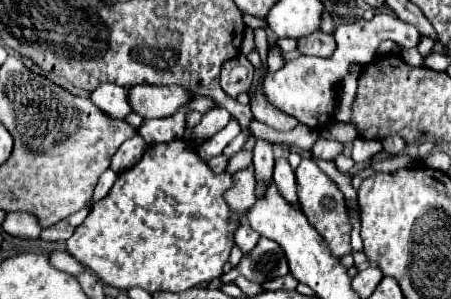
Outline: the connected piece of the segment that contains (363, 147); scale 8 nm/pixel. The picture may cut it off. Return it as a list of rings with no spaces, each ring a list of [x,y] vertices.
[[[362,137],[354,139],[354,151],[352,151],[352,159],[356,163],[368,163],[372,161],[372,157],[376,153],[382,151],[382,143],[380,141],[366,141]]]

